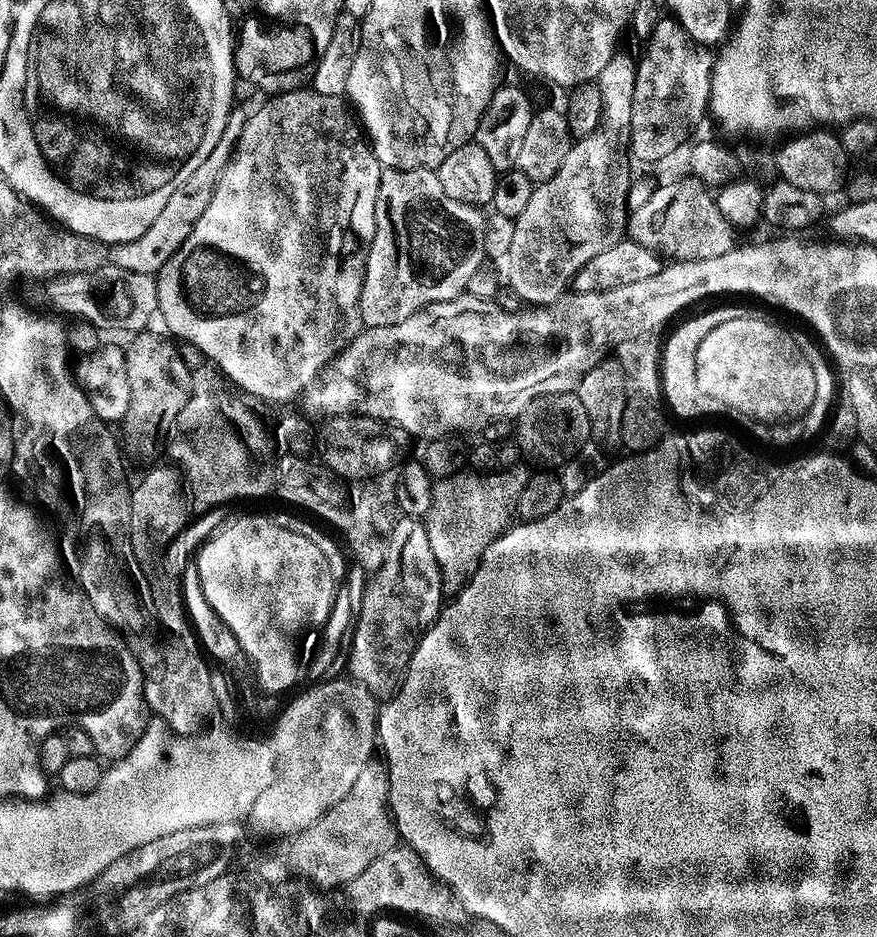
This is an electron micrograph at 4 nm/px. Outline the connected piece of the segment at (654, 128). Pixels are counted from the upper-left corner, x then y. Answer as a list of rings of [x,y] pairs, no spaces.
[[[661,18],[657,21],[648,40],[643,45],[644,53],[636,64],[634,82],[634,119],[630,122],[630,156],[633,161],[664,160],[672,156],[680,147],[685,147],[684,139],[692,132],[692,127],[709,111],[712,98],[714,56],[708,52],[709,45],[700,44],[681,26],[675,18]]]

